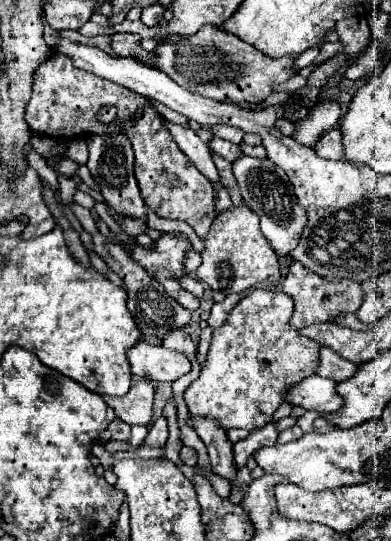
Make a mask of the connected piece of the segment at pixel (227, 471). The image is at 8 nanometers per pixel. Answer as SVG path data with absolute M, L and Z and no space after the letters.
M190 418L190 424L196 428L198 436L202 438L202 442L208 448L212 472L220 478L230 480L230 484L234 486L238 470L236 470L236 462L234 462L232 442L228 440L226 432L220 432L220 428L216 428L216 424L212 424L212 420L192 420Z

